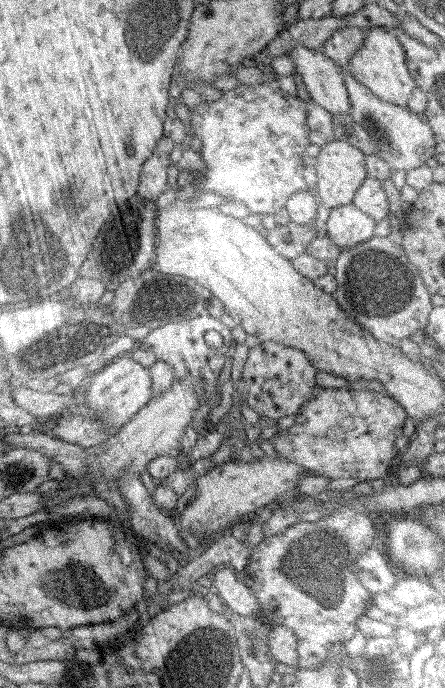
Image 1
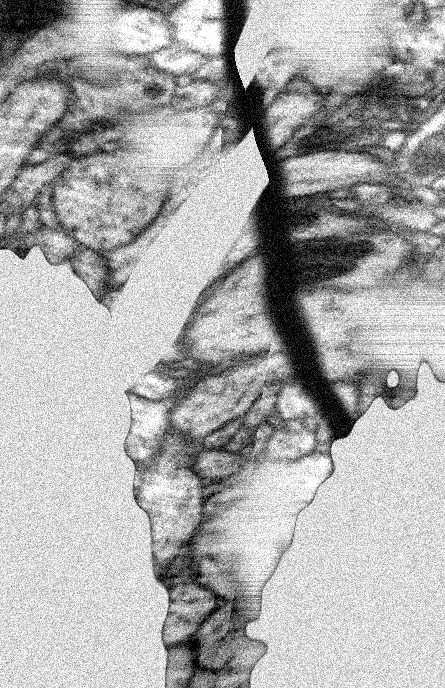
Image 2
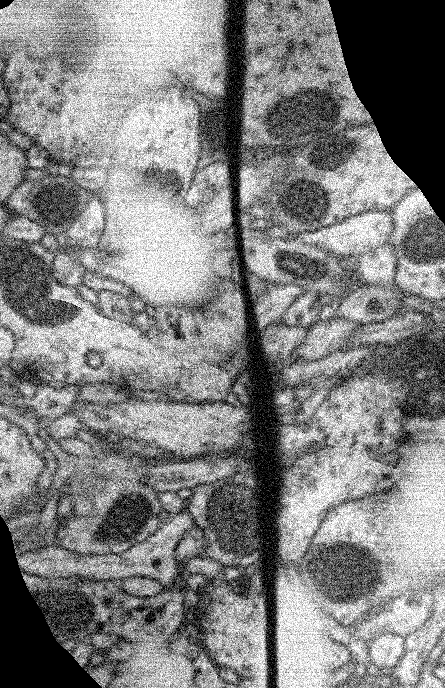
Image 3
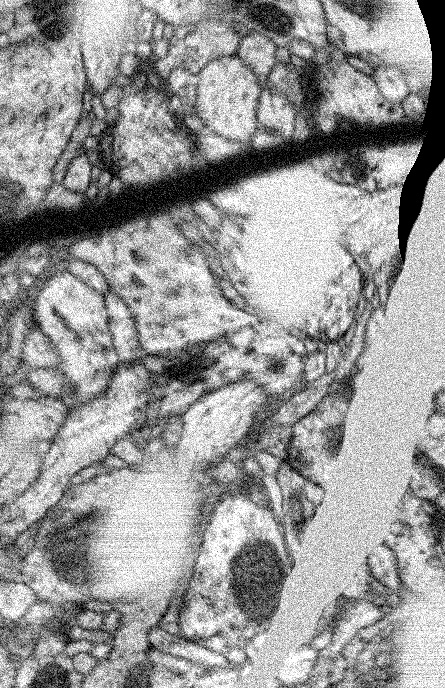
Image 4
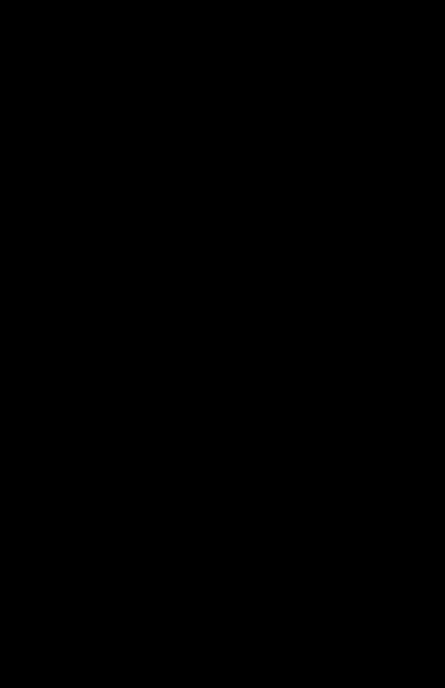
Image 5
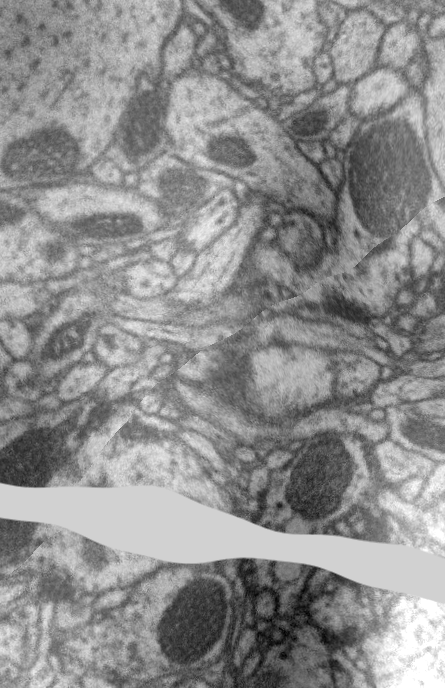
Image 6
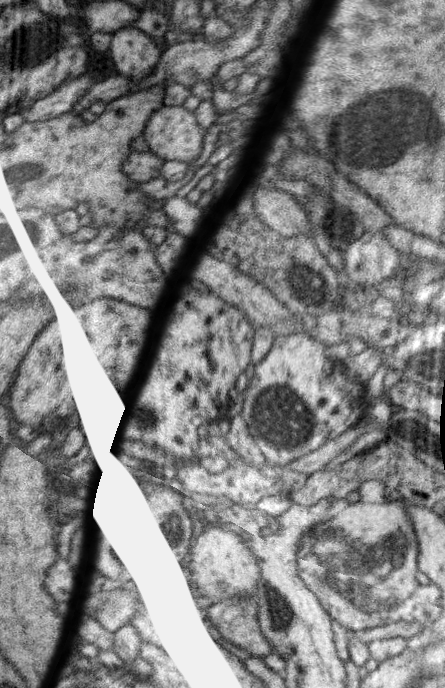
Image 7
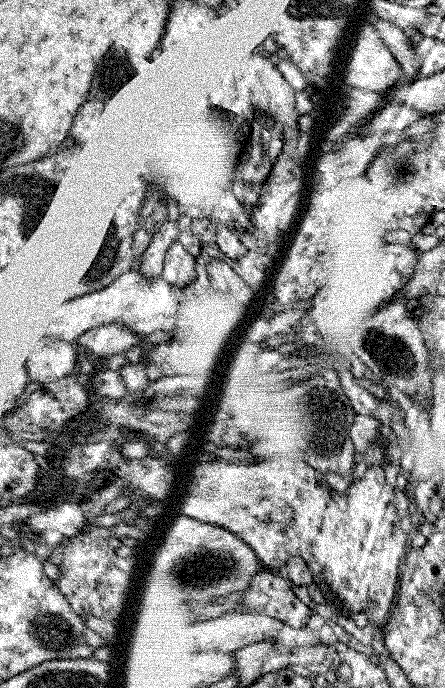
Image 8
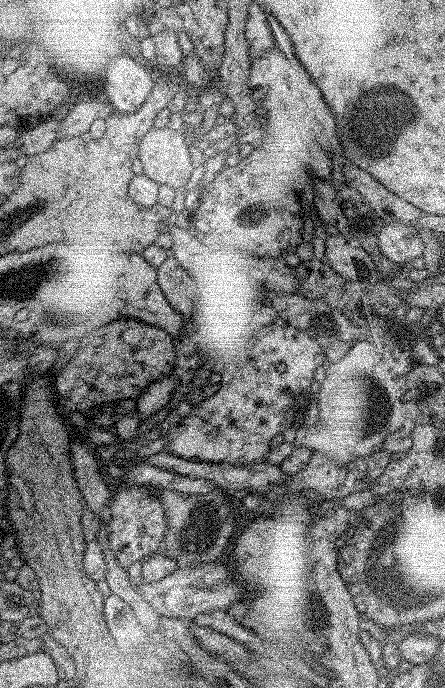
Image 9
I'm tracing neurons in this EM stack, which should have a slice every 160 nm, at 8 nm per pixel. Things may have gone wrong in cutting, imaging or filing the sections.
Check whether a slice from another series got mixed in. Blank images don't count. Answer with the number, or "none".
2

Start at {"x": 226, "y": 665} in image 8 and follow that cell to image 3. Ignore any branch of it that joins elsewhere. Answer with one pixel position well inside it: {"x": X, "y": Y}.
{"x": 385, "y": 650}

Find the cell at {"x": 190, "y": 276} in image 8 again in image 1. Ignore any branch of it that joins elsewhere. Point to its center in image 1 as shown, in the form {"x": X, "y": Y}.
{"x": 118, "y": 386}

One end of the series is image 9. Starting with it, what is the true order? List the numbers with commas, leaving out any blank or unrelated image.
9, 7, 4, 1, 6, 3, 8

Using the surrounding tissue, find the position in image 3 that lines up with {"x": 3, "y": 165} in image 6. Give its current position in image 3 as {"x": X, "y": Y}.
{"x": 328, "y": 102}

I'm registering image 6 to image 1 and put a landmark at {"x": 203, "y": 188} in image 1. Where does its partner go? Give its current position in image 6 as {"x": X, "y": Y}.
{"x": 222, "y": 82}

